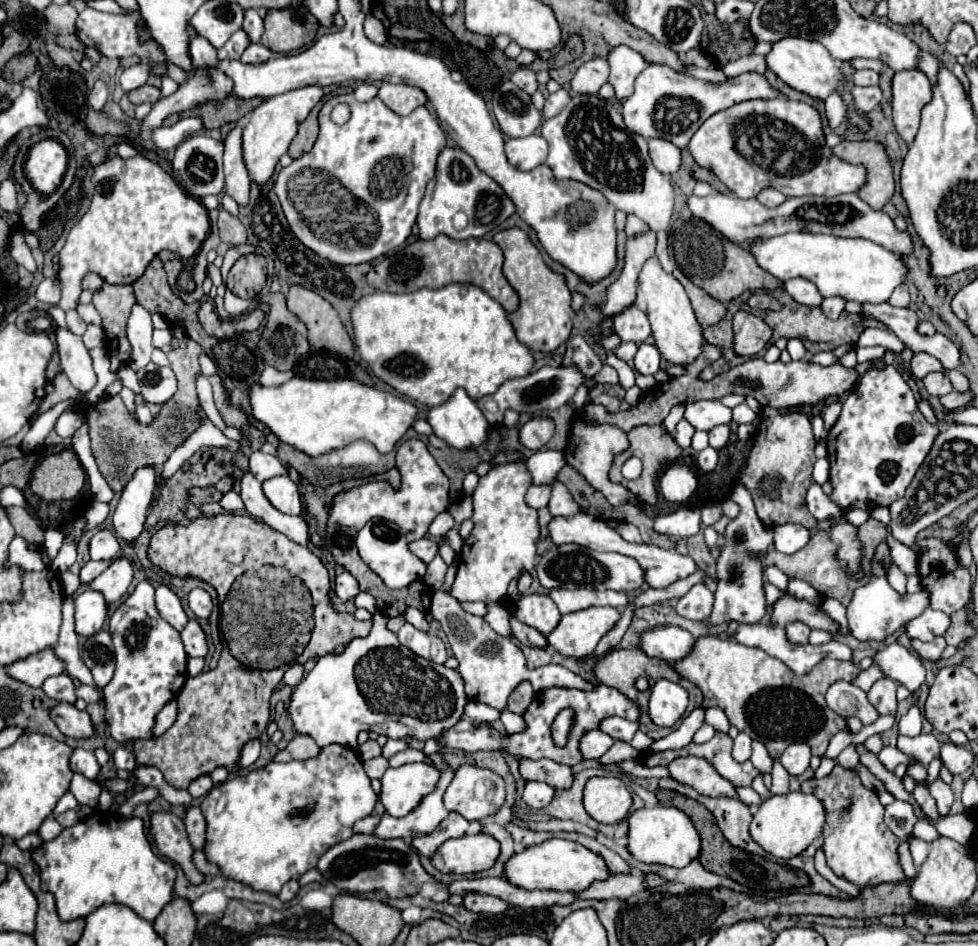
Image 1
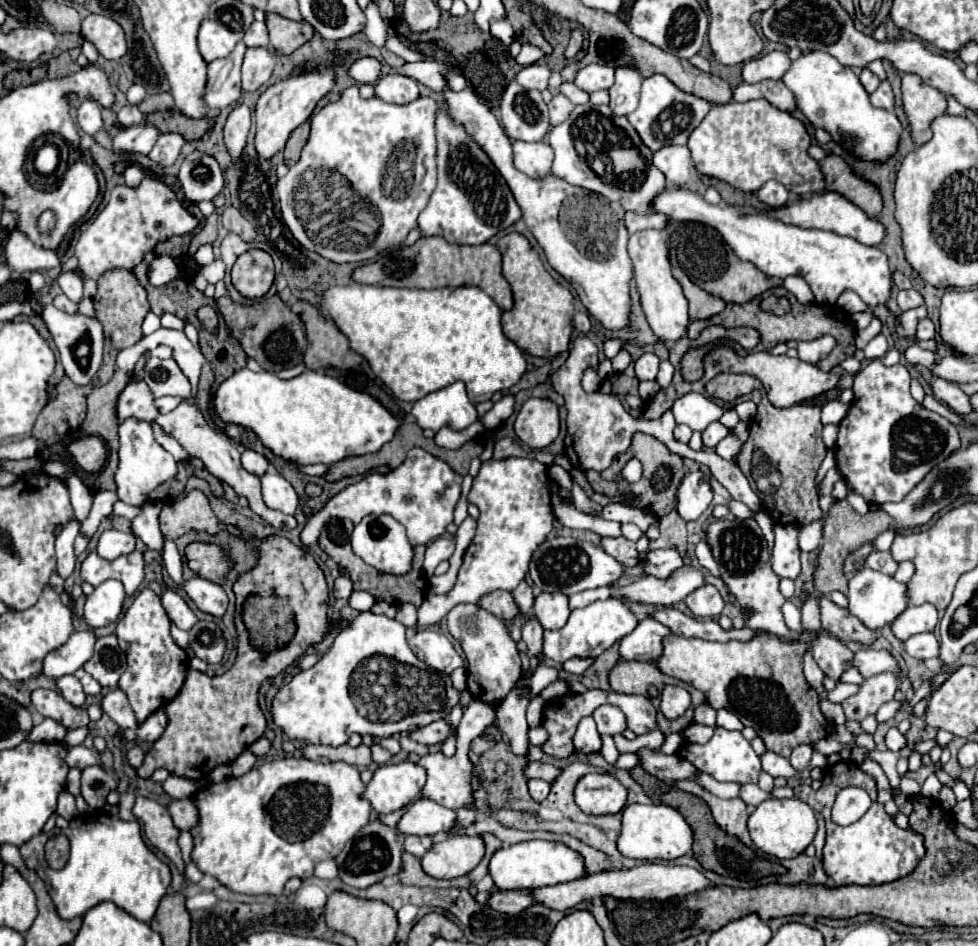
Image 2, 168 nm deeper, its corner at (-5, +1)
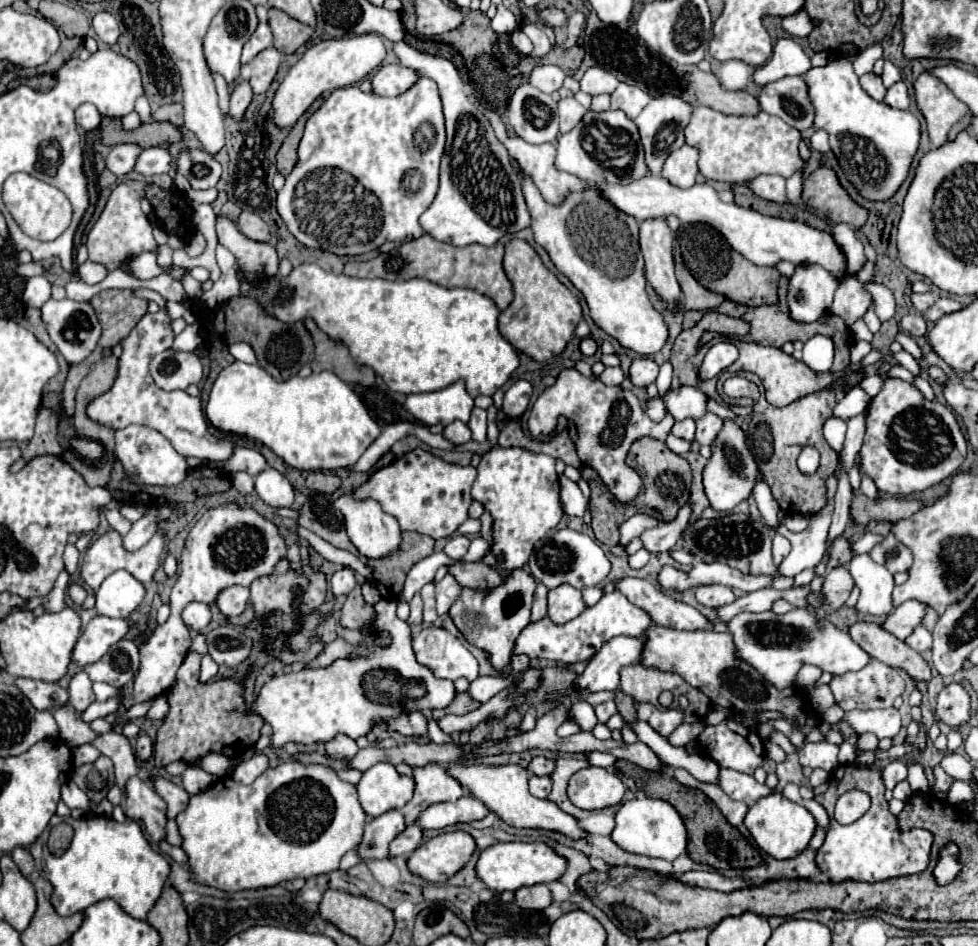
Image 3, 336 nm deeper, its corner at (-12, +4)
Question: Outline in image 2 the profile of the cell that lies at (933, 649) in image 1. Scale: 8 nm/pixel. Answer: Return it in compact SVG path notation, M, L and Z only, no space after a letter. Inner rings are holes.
M932 632L916 634L916 636L908 638L904 644L906 644L906 652L920 660L938 658L938 654L940 654L940 640Z

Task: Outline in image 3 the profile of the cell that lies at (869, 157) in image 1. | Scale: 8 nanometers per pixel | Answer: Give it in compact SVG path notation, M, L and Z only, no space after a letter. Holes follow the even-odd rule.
M819 167L803 181L801 203L815 209L821 217L833 223L847 223L853 229L863 227L867 221L867 211L847 195L835 173L827 167Z

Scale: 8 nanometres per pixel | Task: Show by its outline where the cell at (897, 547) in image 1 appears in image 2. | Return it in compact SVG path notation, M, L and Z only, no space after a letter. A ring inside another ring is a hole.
M904 560L904 562L900 562L900 568L898 568L898 572L894 574L894 578L898 580L898 582L910 582L910 578L914 576L914 562L910 562L910 560Z

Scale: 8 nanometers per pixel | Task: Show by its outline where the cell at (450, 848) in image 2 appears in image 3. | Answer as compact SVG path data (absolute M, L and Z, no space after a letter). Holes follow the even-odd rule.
M449 831L423 841L409 857L407 867L431 883L445 883L473 855L475 839L465 831Z

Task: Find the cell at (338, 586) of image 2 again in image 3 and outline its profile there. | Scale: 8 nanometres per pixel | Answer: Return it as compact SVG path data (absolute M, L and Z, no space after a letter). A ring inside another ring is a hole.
M349 567L339 569L339 571L331 577L331 591L333 591L335 597L347 595L355 585L357 585L357 579L355 579L355 575L353 575L353 571L351 571Z

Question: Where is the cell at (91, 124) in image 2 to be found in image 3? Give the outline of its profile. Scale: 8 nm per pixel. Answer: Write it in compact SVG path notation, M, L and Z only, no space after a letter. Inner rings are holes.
M85 103L85 105L81 105L81 107L75 111L75 123L77 123L79 127L83 127L85 131L93 131L93 129L99 127L101 115L99 115L99 111L97 111L91 103Z

